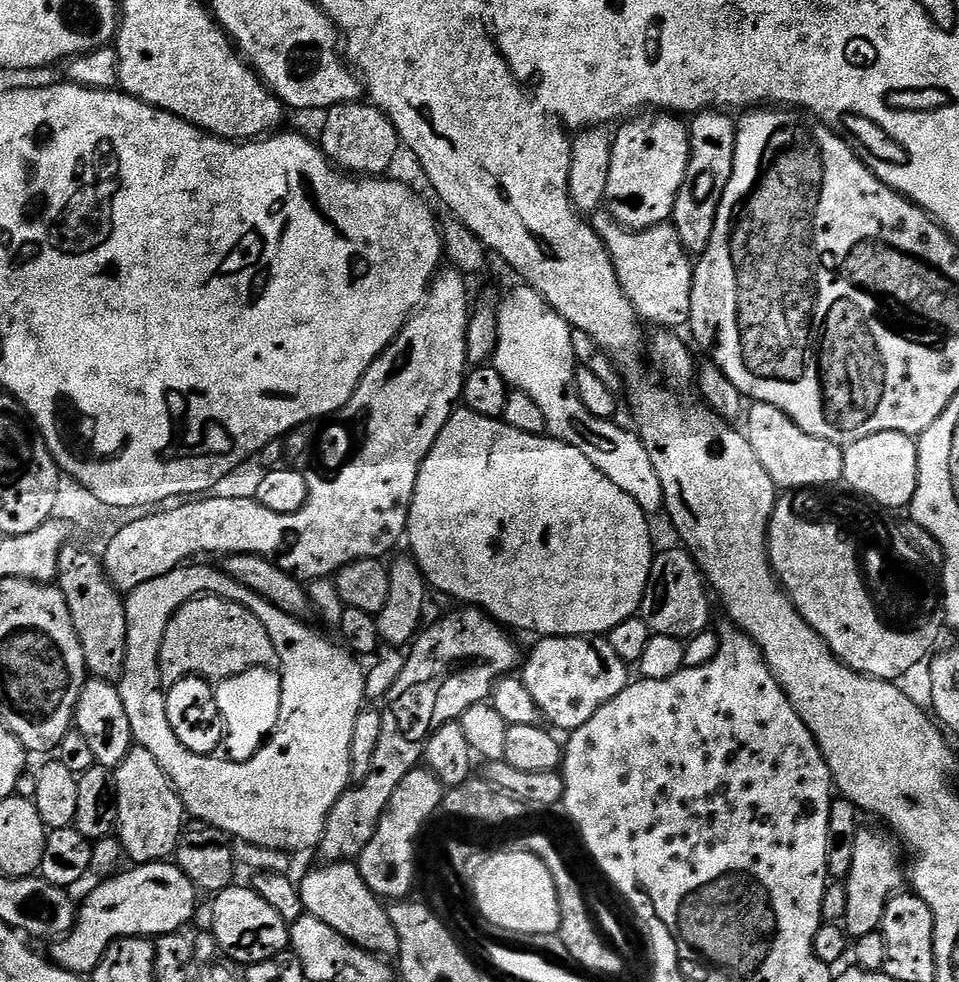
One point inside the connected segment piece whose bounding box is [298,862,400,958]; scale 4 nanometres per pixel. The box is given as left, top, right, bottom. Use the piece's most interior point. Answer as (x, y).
(337, 894)

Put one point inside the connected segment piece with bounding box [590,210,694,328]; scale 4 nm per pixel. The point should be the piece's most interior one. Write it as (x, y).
(655, 271)

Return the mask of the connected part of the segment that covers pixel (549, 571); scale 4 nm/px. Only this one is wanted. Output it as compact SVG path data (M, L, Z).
M460 406L452 413L446 426L442 426L442 434L438 434L436 444L420 467L408 515L406 544L412 547L411 559L424 571L424 579L433 589L444 591L456 602L463 602L465 605L479 608L481 612L487 612L493 620L509 629L536 631L540 632L541 637L596 638L611 632L614 626L633 619L641 611L654 559L652 532L648 529L648 520L649 517L638 506L638 502L634 502L630 494L618 490L618 486L614 486L614 482L610 482L610 478L606 478L606 474L602 474L602 470L598 470L594 462L590 462L590 458L582 454L582 450L574 450L574 446L561 440L554 440L547 434L522 434L522 430L514 430L509 424L504 423L503 419L486 418Z

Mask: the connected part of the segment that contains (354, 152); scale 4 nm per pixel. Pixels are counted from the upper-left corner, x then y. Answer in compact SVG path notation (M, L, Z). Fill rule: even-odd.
M368 102L340 104L337 108L327 109L324 129L320 132L318 143L325 156L337 168L348 174L367 174L380 178L402 152L400 136L390 118L379 108Z

